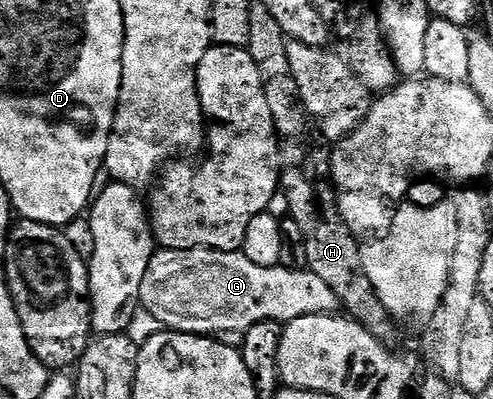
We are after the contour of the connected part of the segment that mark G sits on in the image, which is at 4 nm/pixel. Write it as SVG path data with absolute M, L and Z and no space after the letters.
M211 248L155 251L150 259L148 274L144 274L144 286L140 286L141 307L157 319L163 329L172 332L191 332L193 336L213 337L222 331L245 333L256 322L275 320L283 326L301 316L325 316L339 311L336 294L316 274L309 270L294 271L283 268L261 268L237 252L217 252Z

